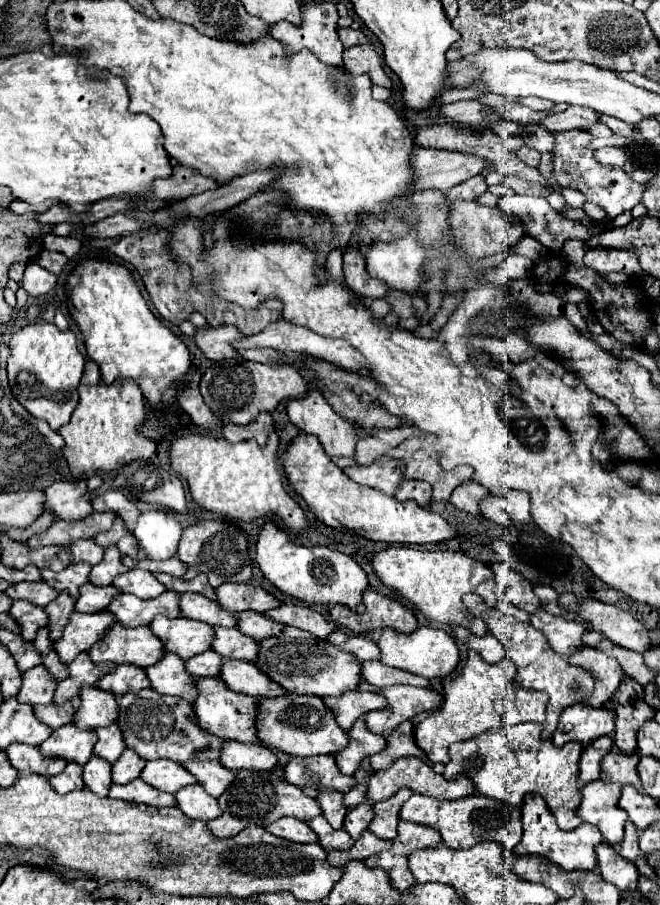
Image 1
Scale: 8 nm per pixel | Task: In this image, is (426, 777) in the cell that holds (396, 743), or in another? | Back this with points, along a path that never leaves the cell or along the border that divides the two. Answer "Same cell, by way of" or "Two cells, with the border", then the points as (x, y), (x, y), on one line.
Two cells, with the border (372, 771), (384, 770), (390, 767), (397, 758), (403, 756), (416, 756), (432, 766)

